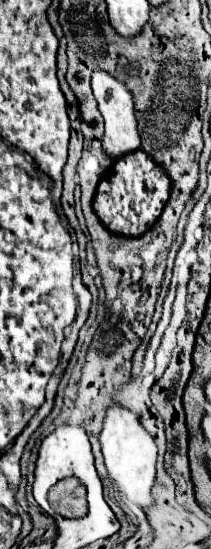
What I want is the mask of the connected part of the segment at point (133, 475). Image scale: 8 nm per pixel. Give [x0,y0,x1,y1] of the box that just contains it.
[99,405,157,511]

